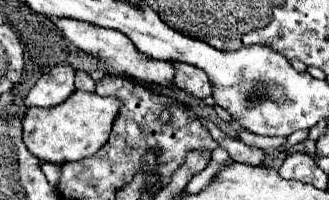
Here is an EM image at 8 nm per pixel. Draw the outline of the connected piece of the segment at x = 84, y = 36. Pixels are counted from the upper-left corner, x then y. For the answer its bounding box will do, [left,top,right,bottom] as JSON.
[54,19,174,85]

